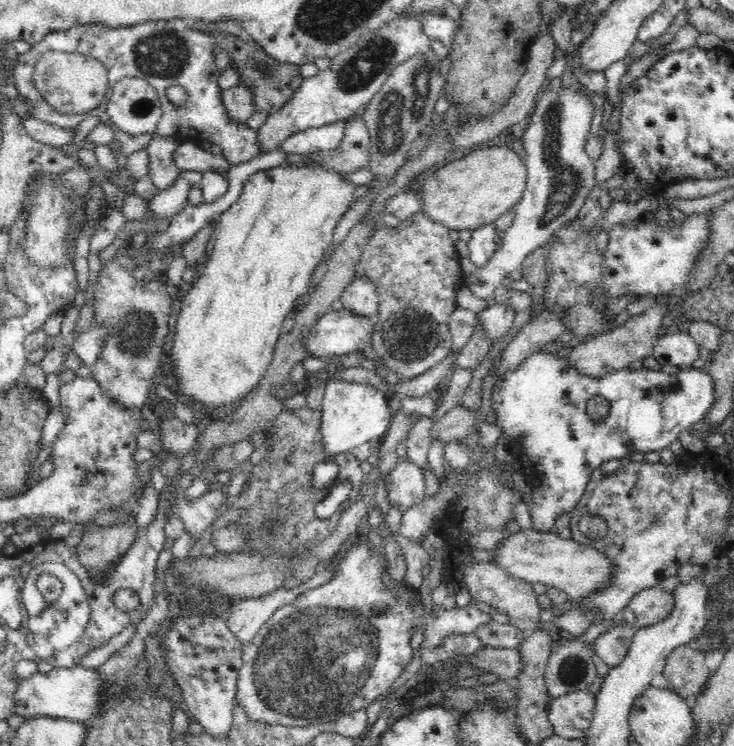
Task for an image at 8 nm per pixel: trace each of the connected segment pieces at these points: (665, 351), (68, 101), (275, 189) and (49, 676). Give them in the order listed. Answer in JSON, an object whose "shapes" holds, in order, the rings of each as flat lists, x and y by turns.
{"shapes":[[[686,332,660,335,653,348,653,357,660,365,669,364,679,368,691,368,699,364,698,344]],[[50,51,38,57,34,68,34,84,42,97,63,114,86,115,100,106,100,102,109,95,107,68,91,55,83,55,78,52,68,53,62,51]],[[308,164,308,166,287,166,282,165,280,167,276,168,269,168,266,170,258,170,258,172,254,172,250,178,246,181,246,184,243,186,243,190,238,197,238,200,225,212,219,215,218,217,218,224,216,226,216,236,215,236,215,242,214,242,214,250,212,254,210,254,209,259,204,259,201,267,195,273,192,275,193,278,193,286,190,288,186,295,184,295,184,300,181,303,181,310,180,314,178,314,178,320,177,320,177,328,176,328,176,336,174,338,174,346,172,346,172,373,174,373,174,376,176,377,176,380,178,381,178,388,179,391,192,402,192,404,198,404,198,406,202,406,204,408,204,414,210,415,211,412,218,408,218,409,229,409,229,405,240,401,243,399,247,393,252,391,256,386,259,386,259,383,263,380,263,377,266,375,266,372,268,371,268,368,270,367,270,364,272,363,272,358,275,352,275,345,278,343,278,340,281,338,283,333,282,330,282,324,286,320,287,316,289,316,289,313,296,309,294,307,294,302,296,302,299,298,307,298,309,296,309,293,311,292,312,287,312,279,310,276,312,275,312,271,314,270,315,266,318,266,318,264,324,260,323,258,328,255,328,250,330,249,331,242,332,242,332,232,334,232,334,228,336,228,336,224,340,222,340,219,342,218,342,215,352,206,355,200,355,190,357,189,358,185,354,185,353,183,350,183,349,181,346,181,346,179,343,179,341,177,342,172,337,172,334,170,326,170,323,168,323,166,319,166,319,164]],[[74,665,72,668,54,667,47,674,36,672,31,677,19,679,14,694,14,712,26,719,42,715,84,723,98,716,102,677,96,669,81,665]]]}

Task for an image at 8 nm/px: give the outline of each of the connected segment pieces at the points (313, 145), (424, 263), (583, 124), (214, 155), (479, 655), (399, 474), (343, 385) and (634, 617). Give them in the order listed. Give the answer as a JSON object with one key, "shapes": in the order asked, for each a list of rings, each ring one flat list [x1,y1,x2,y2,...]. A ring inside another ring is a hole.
{"shapes":[[[338,121,318,128,306,129,286,138,282,147,288,153,309,153,317,150,336,150,342,144,346,121]],[[420,210,401,220,396,228,385,226,375,231,364,248,360,262,356,264,356,275,368,277,376,285,379,297,379,318,374,323,371,341,381,361,379,367,393,371,403,379,425,374,453,351,448,321,458,306,456,288,466,283,460,269,460,256,448,232,448,227,433,221]],[[545,87,521,136,524,148,527,183,521,199,515,204,512,224,500,239,499,248,484,266,472,273,467,287,479,299,492,297,504,278,516,276,524,258,536,248,546,244,555,230,579,215,584,201,596,184,594,160,586,155,584,145,588,140,590,121,595,106,588,95,578,88,560,87,557,90]],[[189,140,180,143,173,152,174,162,184,171,225,171,231,167,226,158,215,149,202,149,200,143,191,143]],[[484,646,476,654,468,655,468,665,485,672,497,674,502,680,514,680,524,670,524,661,516,648,492,648]],[[398,458,396,466,385,478,388,499,402,511,408,510,424,500,426,481,422,467,416,466,408,458]],[[325,378,323,381,325,395,321,408,320,435,324,451,330,457,350,454,358,446,382,440,390,428,389,395,372,386,350,383,344,380]],[[654,586,638,592,622,611,626,624,643,629,645,626,666,620,674,608,674,595,663,586]]]}

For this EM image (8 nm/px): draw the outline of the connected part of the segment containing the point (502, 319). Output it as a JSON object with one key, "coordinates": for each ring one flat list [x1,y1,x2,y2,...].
{"coordinates":[[495,304,478,314,478,320,482,331,493,343,504,341,504,337,513,326,516,313,506,304]]}

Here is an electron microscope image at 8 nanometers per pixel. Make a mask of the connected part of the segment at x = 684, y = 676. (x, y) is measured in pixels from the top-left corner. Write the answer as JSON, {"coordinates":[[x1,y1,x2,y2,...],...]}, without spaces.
{"coordinates":[[689,645,677,646,668,656,663,673,670,681,670,689,683,697,700,695,711,671,704,664,705,653]]}

